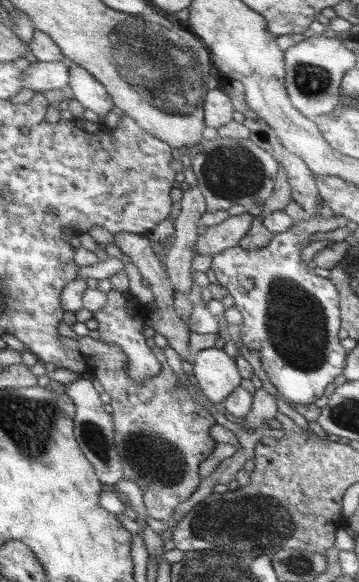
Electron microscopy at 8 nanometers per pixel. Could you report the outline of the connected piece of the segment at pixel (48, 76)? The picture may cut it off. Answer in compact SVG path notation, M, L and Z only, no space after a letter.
M33 62L21 72L21 80L23 88L29 88L33 92L67 90L69 72L63 62Z

